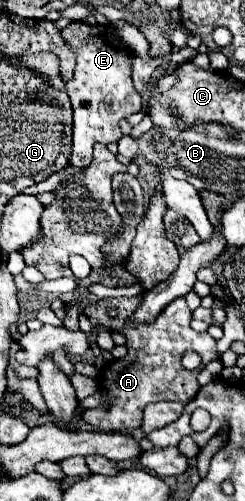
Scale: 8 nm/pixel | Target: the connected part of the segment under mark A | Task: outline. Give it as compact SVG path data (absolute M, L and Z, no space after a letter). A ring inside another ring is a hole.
M142 296L134 298L104 298L98 300L90 306L84 308L84 316L94 324L94 326L104 326L112 328L126 338L126 348L128 354L120 360L112 360L100 370L100 388L104 394L104 400L112 406L108 410L104 408L90 408L82 412L82 420L98 430L104 432L124 432L124 430L136 430L142 424L142 414L144 408L150 402L160 402L160 400L176 400L188 404L200 390L196 376L204 370L204 366L212 360L218 360L216 354L216 340L208 336L208 332L196 332L190 328L190 318L192 312L186 306L184 298L176 298L152 324L132 324L132 312L140 306ZM108 306L118 308L116 318L108 318L106 310ZM186 350L194 350L202 356L202 364L196 370L186 370L180 360Z

